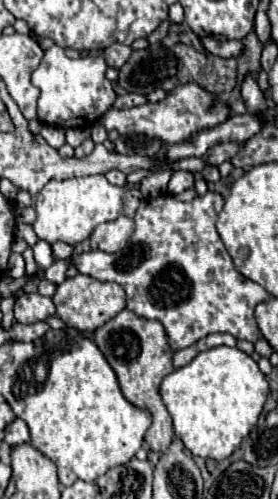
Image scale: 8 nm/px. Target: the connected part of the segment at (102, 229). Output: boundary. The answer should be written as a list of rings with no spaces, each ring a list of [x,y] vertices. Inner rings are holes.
[[[120,214],[116,220],[104,222],[92,232],[92,250],[120,252],[126,246],[132,232],[134,232],[134,220]]]

